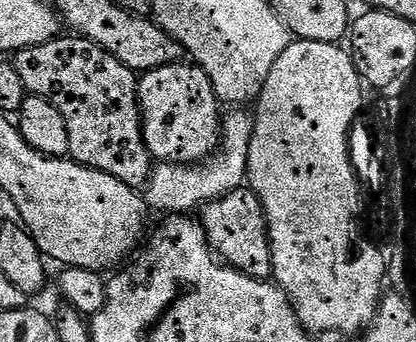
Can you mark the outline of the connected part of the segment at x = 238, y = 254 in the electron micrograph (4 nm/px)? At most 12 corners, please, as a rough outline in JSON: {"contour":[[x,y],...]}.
{"contour":[[243,187],[199,209],[208,247],[255,280],[271,277],[264,207]]}

